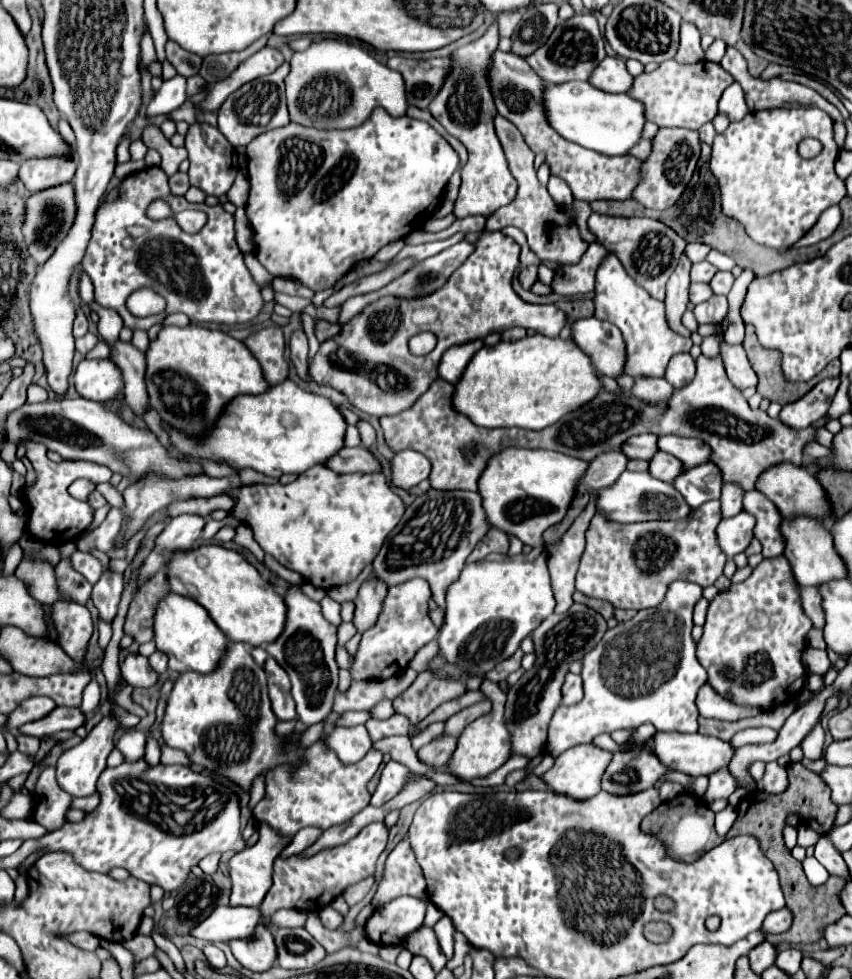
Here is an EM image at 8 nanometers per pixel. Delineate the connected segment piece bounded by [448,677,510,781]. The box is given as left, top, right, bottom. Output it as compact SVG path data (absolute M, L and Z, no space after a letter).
M486 677L486 691L483 694L493 700L494 707L490 713L478 717L476 721L472 721L462 735L458 737L458 747L456 753L452 753L452 759L448 761L448 773L458 777L460 781L472 781L472 779L480 779L480 777L488 777L492 771L496 771L500 765L504 765L510 757L510 735L504 727L504 705L506 702L506 694L499 688L497 683L491 682Z

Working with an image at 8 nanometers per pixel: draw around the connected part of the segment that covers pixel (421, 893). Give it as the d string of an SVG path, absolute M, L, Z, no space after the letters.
M402 839L394 847L394 851L388 855L384 877L378 885L372 905L374 909L380 909L384 907L384 903L390 903L392 899L402 895L412 895L420 899L426 897L426 881L424 881L420 865L414 859L408 839Z

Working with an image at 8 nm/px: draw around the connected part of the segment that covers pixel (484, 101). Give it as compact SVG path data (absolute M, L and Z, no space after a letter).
M492 25L480 39L456 49L452 55L454 69L428 107L432 117L468 149L468 163L462 169L462 185L454 203L454 215L458 219L470 215L492 215L492 211L512 203L512 197L516 197L516 179L512 179L512 171L508 171L508 161L504 159L500 139L494 131L492 121L496 107L486 79L486 69L496 47L498 27Z

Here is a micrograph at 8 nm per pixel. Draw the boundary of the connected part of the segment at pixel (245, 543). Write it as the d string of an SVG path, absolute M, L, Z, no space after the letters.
M238 525L238 527L236 527L234 543L238 543L238 545L250 549L250 551L254 553L254 557L256 557L260 563L264 563L264 551L262 551L260 545L256 543L256 539L254 539L254 535L252 535L252 529L250 529L248 525Z

